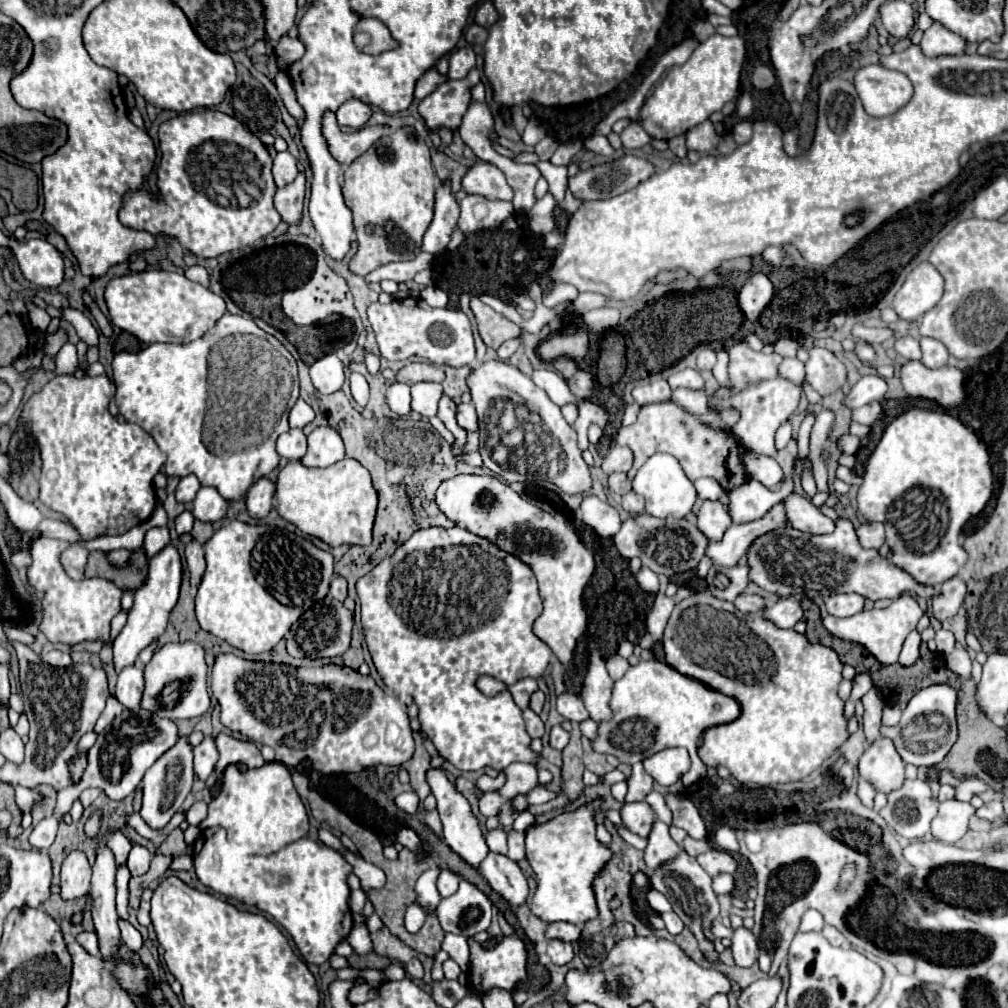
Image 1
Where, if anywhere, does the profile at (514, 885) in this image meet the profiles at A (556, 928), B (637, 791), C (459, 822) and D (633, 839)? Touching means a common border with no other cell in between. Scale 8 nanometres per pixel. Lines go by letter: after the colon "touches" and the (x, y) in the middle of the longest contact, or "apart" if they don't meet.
A: apart
B: apart
C: touches (482, 859)
D: apart

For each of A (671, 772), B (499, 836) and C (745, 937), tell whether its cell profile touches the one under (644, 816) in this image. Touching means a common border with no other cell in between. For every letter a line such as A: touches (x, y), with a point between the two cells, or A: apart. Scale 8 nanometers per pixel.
A: apart
B: apart
C: apart

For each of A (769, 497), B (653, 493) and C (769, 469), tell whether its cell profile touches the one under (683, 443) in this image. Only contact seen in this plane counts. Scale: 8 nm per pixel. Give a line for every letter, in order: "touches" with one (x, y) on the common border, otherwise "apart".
A: touches (738, 487)
B: touches (673, 457)
C: touches (746, 466)

